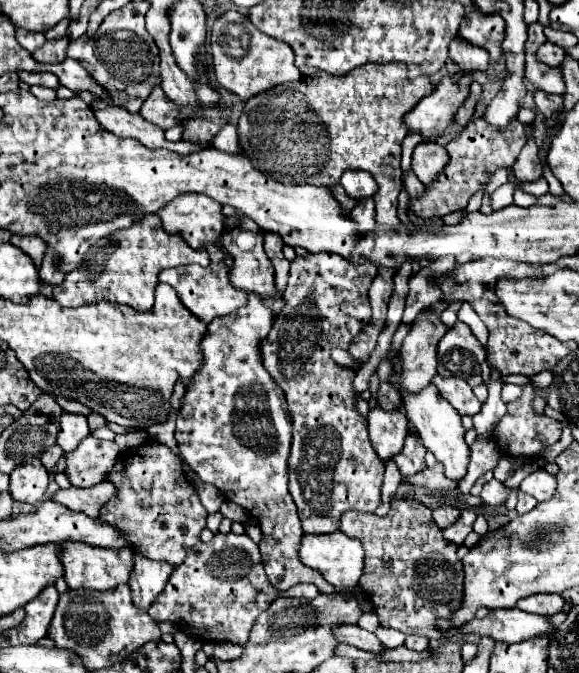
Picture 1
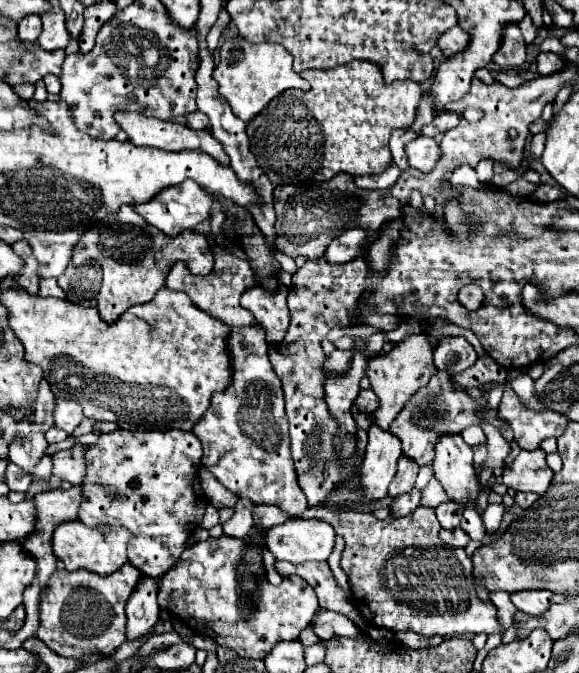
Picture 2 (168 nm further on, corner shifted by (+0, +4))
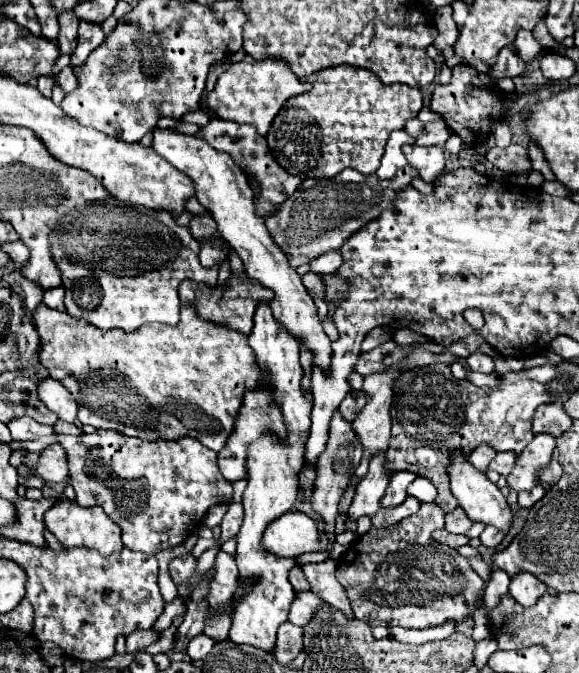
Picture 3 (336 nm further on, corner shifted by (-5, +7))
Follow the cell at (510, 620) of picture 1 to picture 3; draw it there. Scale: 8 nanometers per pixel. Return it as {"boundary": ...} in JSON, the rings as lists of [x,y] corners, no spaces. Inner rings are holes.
{"boundary":[[[423,503],[415,515],[409,515],[401,523],[391,525],[387,529],[371,527],[369,533],[357,537],[349,545],[347,557],[343,555],[339,559],[335,575],[339,583],[343,583],[353,615],[357,619],[363,619],[371,627],[399,625],[405,629],[427,629],[443,625],[447,619],[461,621],[471,613],[473,607],[477,607],[479,595],[485,589],[485,581],[471,569],[467,559],[461,557],[455,549],[443,547],[441,543],[435,543],[431,539],[431,531],[437,529],[437,521],[443,521],[443,511],[439,511],[439,505]]]}

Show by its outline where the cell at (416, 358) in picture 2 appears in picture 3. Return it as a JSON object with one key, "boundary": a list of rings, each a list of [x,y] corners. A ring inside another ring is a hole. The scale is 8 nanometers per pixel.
{"boundary":[[[403,371],[373,373],[365,377],[363,393],[367,395],[365,407],[353,421],[353,433],[357,435],[363,451],[373,457],[387,451],[391,439],[391,383]]]}

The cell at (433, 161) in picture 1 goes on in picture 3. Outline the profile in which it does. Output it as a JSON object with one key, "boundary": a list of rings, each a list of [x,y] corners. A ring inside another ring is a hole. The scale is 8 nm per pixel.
{"boundary":[[[407,145],[403,147],[403,153],[407,157],[407,163],[419,171],[419,177],[425,183],[435,181],[435,177],[445,167],[445,155],[439,147],[419,147],[419,145]]]}

